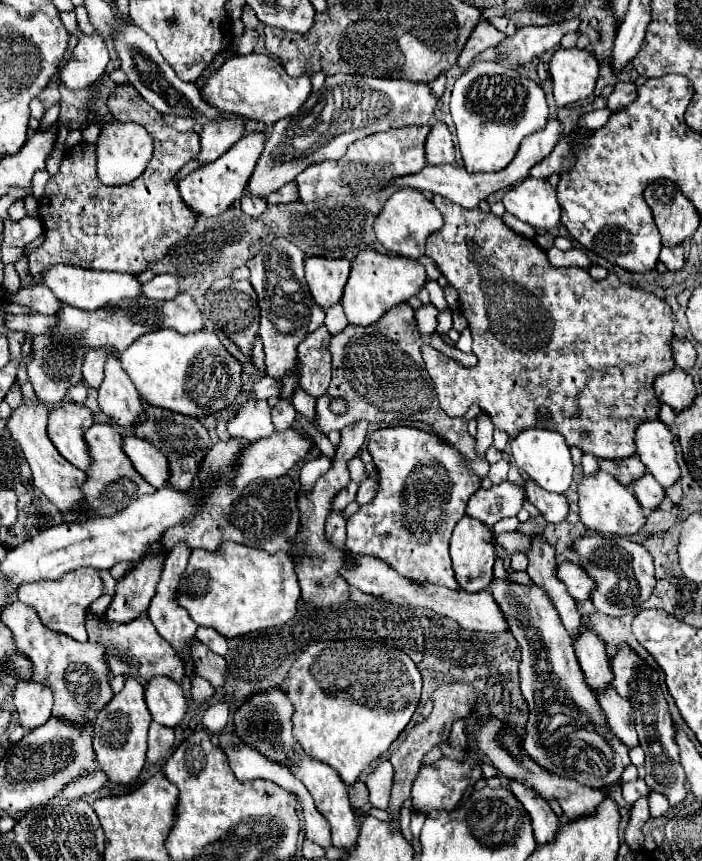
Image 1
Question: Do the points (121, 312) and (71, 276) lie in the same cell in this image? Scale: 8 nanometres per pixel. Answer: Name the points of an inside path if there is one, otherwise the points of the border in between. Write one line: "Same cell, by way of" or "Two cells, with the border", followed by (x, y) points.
Two cells, with the border (62, 303), (72, 305), (77, 309), (93, 312), (122, 302), (123, 299), (142, 298), (144, 296)

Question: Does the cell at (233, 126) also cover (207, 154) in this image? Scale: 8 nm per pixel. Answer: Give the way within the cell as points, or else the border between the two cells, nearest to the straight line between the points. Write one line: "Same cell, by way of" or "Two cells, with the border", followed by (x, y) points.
Same cell, by way of (218, 140)

